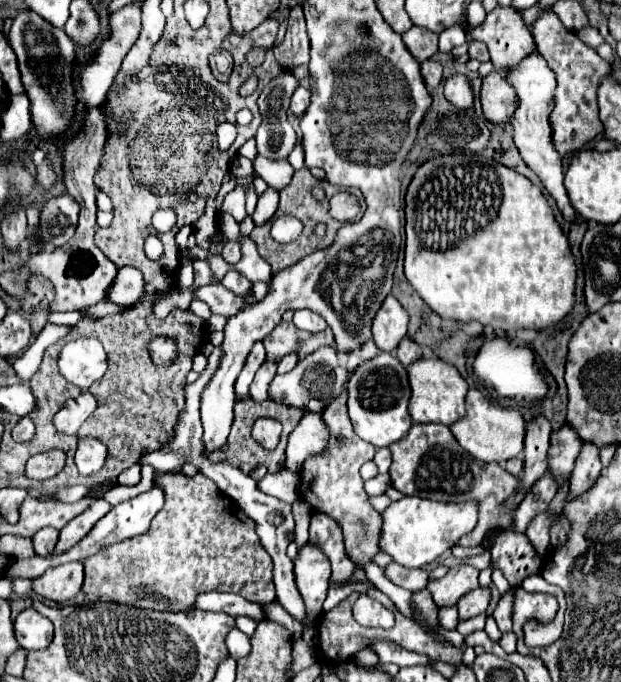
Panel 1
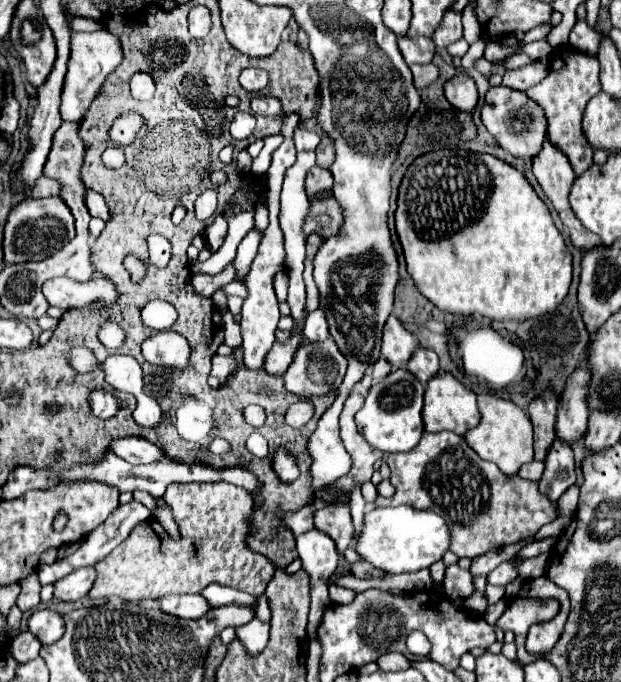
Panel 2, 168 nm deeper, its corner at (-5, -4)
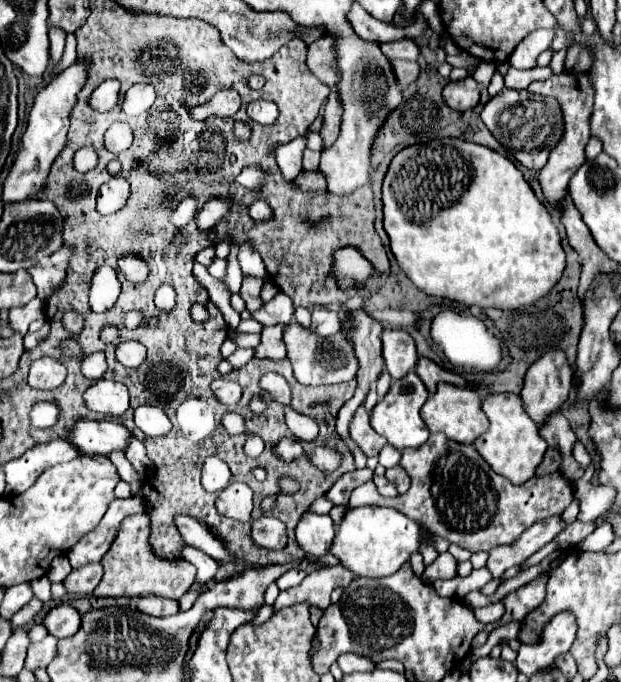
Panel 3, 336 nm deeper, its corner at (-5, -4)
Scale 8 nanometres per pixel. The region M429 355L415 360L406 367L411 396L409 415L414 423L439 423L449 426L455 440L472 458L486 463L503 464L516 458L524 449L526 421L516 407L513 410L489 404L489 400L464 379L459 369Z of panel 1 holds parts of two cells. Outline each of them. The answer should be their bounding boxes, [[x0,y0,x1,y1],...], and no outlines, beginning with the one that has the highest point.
[[406,355,471,426],[449,385,527,464]]

